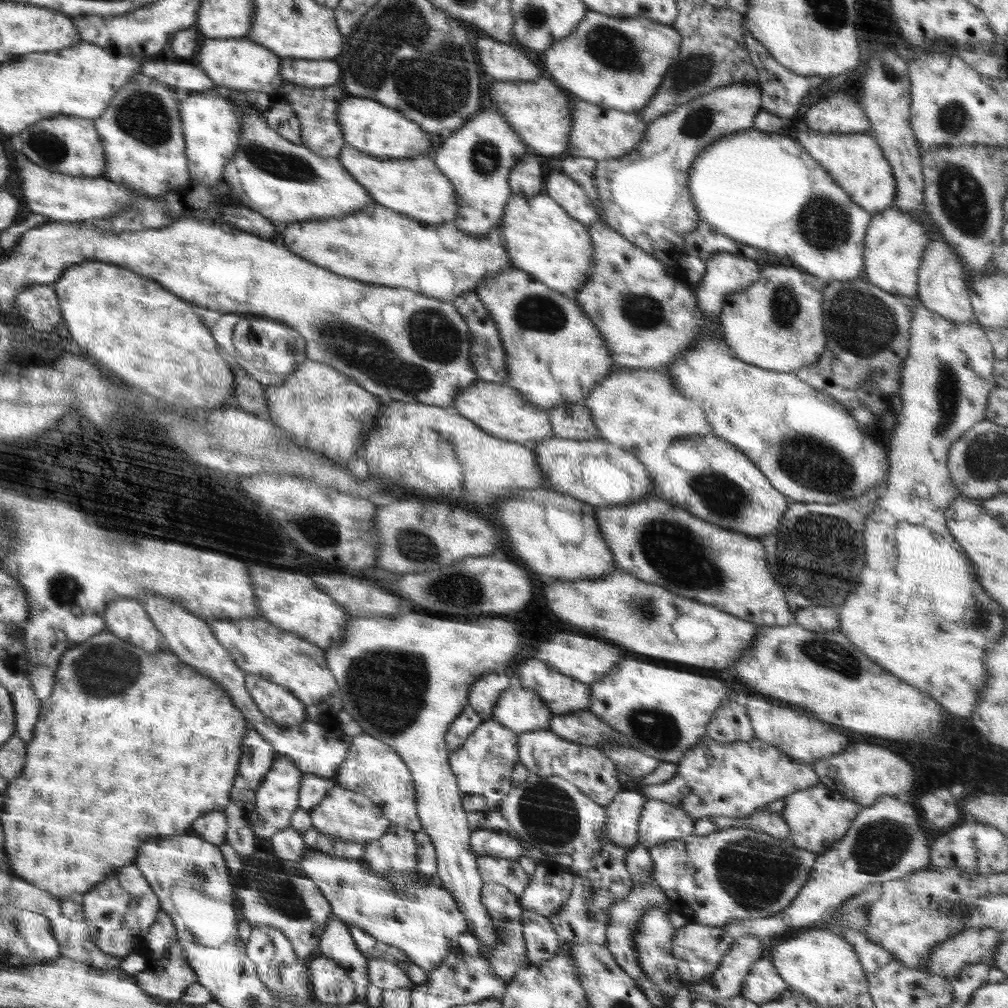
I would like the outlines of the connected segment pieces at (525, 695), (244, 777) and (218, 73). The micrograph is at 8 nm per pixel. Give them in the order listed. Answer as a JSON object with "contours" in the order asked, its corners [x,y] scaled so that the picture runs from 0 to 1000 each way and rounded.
{"contours":[[[[509,677],[496,688],[489,713],[516,728],[544,724],[549,709],[544,697],[532,686]]],[[[244,722],[237,768],[234,770],[227,794],[242,804],[251,804],[256,781],[266,769],[270,758],[273,758],[275,749],[274,743],[256,725]]],[[[246,38],[204,40],[196,52],[190,57],[206,76],[212,79],[215,85],[222,85],[231,89],[254,90],[267,94],[274,94],[281,83],[278,74],[278,62],[281,57],[270,52],[268,49]]]]}

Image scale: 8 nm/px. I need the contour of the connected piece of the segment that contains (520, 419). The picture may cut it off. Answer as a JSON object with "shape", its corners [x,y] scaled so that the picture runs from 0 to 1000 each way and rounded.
{"shape":[[[474,377],[452,393],[448,407],[498,437],[526,441],[530,438],[550,434],[544,408],[522,398],[516,388],[501,380]]]}

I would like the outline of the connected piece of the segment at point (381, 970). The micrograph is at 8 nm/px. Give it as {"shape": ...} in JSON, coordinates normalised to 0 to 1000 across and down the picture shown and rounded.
{"shape":[[[369,951],[365,953],[366,973],[374,979],[387,982],[411,982],[413,976],[393,956],[385,952]]]}

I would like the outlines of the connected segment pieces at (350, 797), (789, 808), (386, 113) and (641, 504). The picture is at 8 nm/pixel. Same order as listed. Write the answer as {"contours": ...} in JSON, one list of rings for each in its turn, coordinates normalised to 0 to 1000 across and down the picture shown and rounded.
{"contours":[[[[337,780],[328,782],[319,796],[307,808],[310,820],[320,829],[359,837],[375,834],[388,819],[386,813],[379,809],[377,802],[374,802],[363,790]]],[[[815,778],[803,784],[791,785],[779,793],[780,800],[775,806],[775,811],[782,819],[784,834],[790,841],[798,841],[811,848],[821,844],[834,833],[841,825],[847,812],[856,804],[853,798],[840,794],[831,785],[825,785]]],[[[344,94],[335,107],[335,124],[339,126],[341,141],[357,151],[373,157],[407,157],[428,155],[435,147],[438,137],[421,130],[413,120],[405,118],[393,108],[381,105],[373,99]]],[[[648,493],[619,501],[593,503],[591,517],[609,551],[610,562],[620,569],[662,583],[673,591],[703,599],[753,621],[782,621],[787,618],[788,609],[780,597],[778,584],[768,575],[760,556],[760,545],[752,534],[714,524]]]]}

